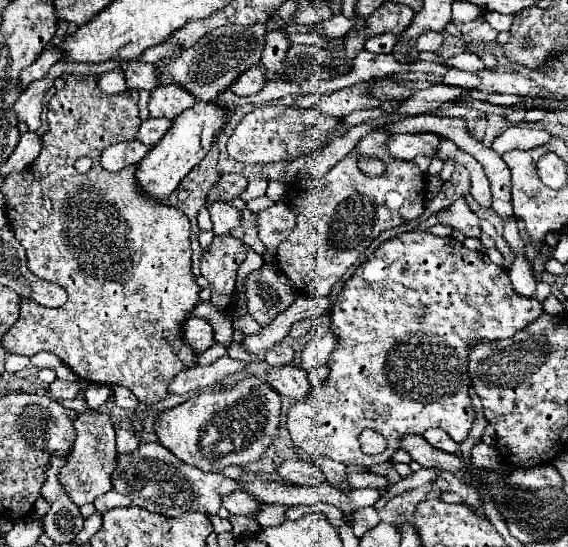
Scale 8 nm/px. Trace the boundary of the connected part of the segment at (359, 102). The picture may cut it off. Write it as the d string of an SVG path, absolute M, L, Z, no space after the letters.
M345 90L321 96L321 102L319 102L319 108L325 114L337 116L337 118L345 118L353 110L367 110L375 106L381 106L381 102L375 98L367 98L367 96L351 96Z

